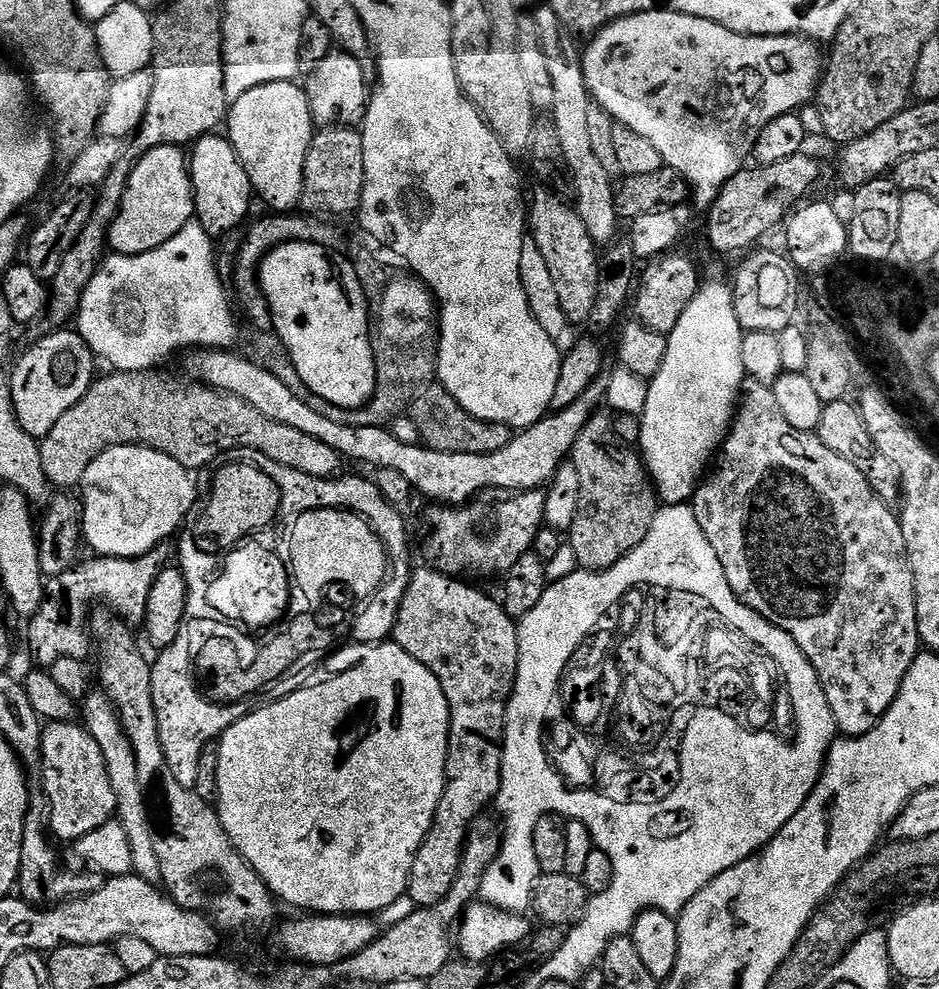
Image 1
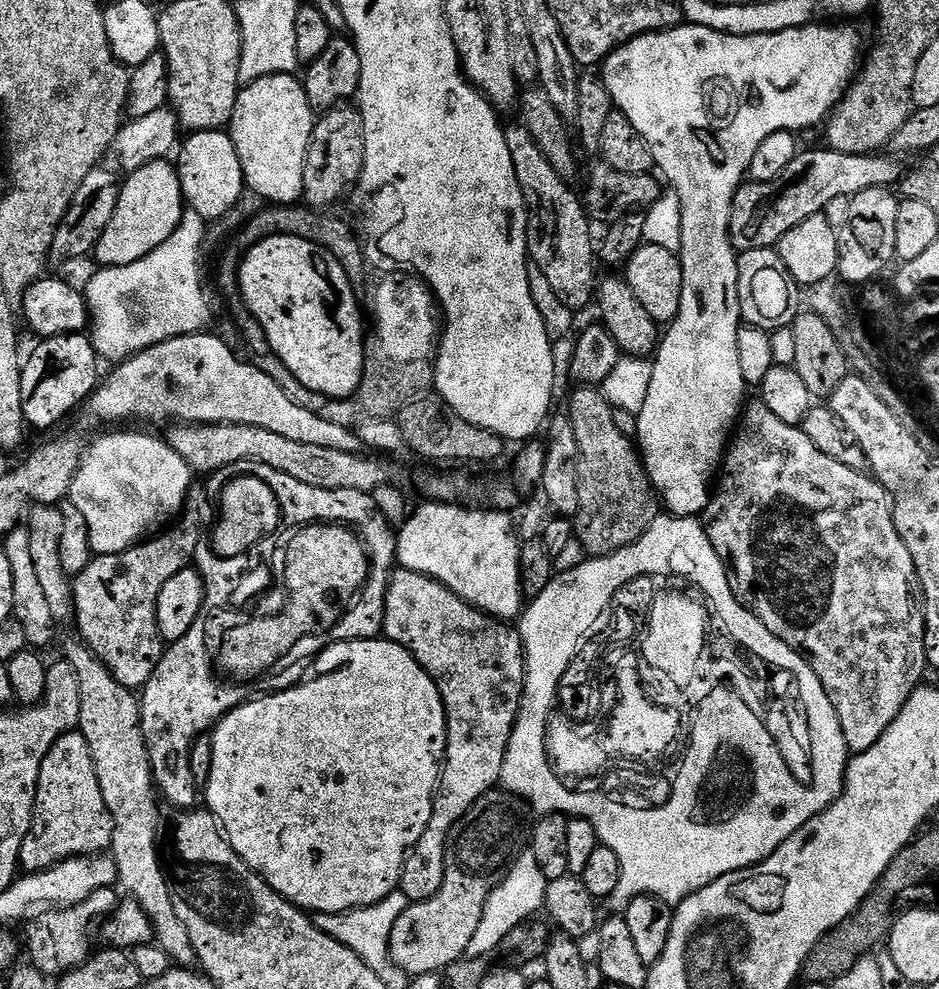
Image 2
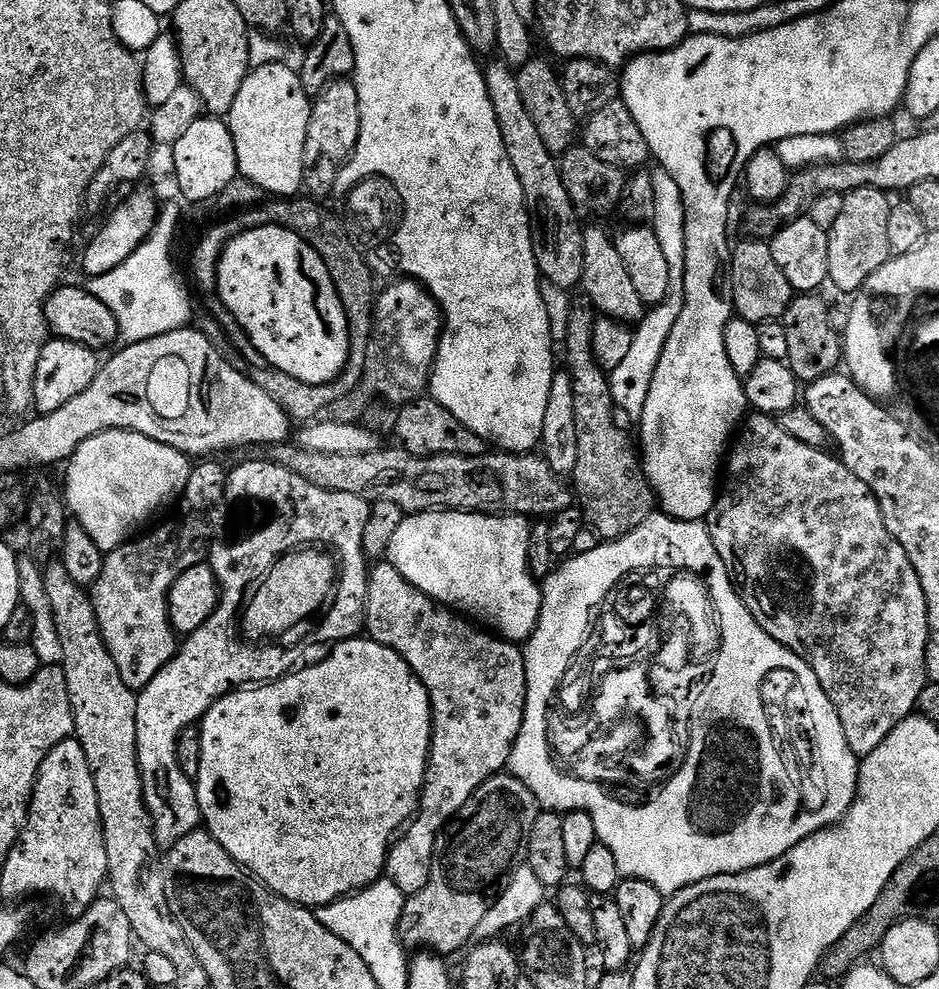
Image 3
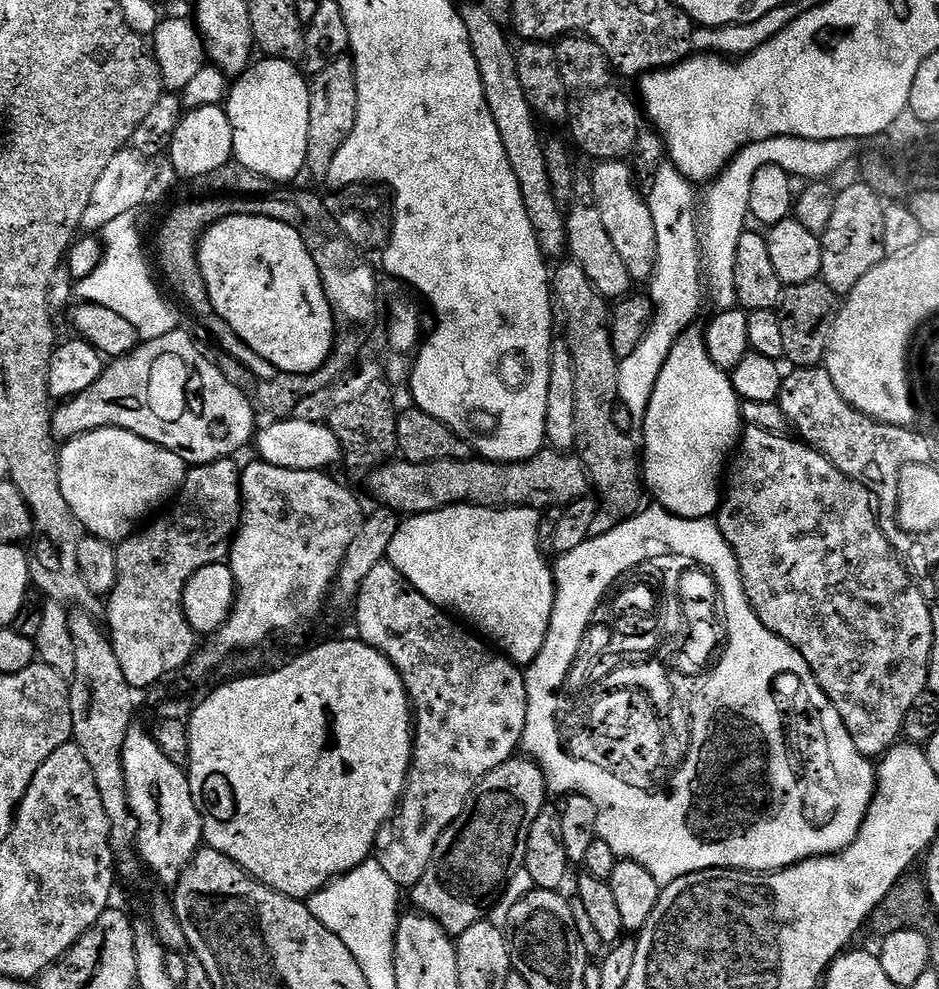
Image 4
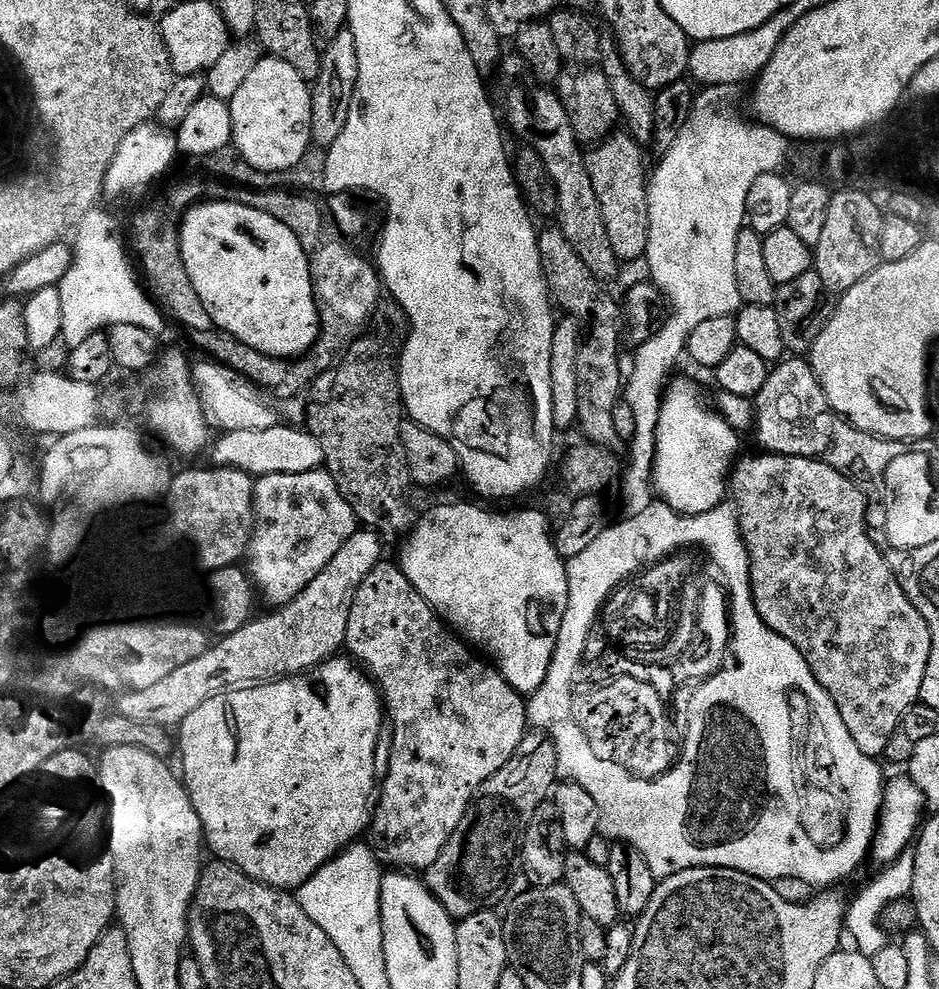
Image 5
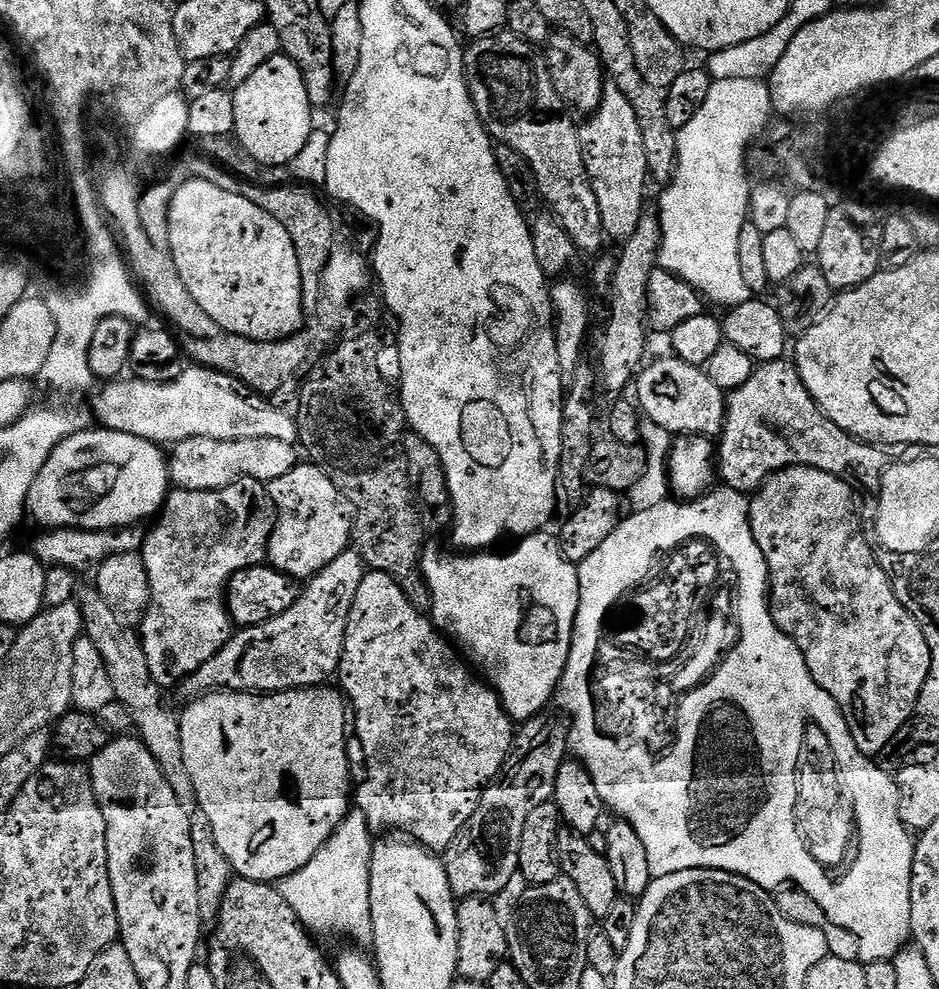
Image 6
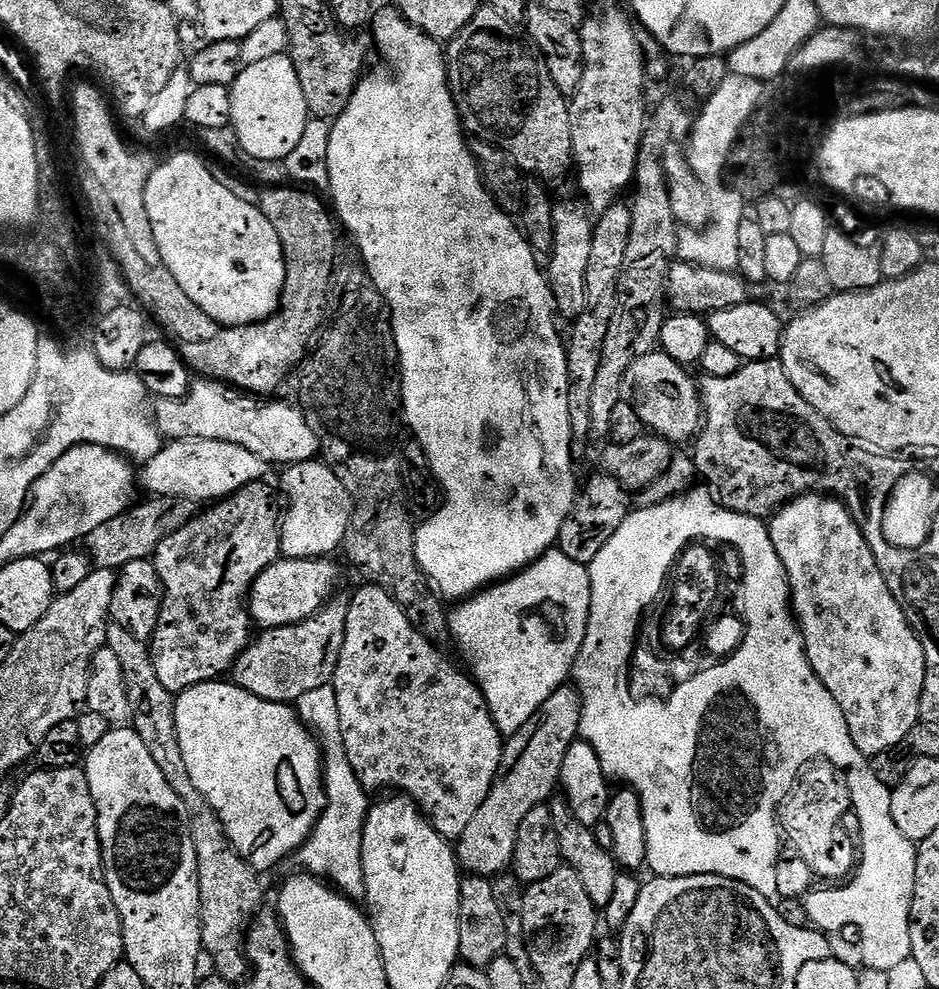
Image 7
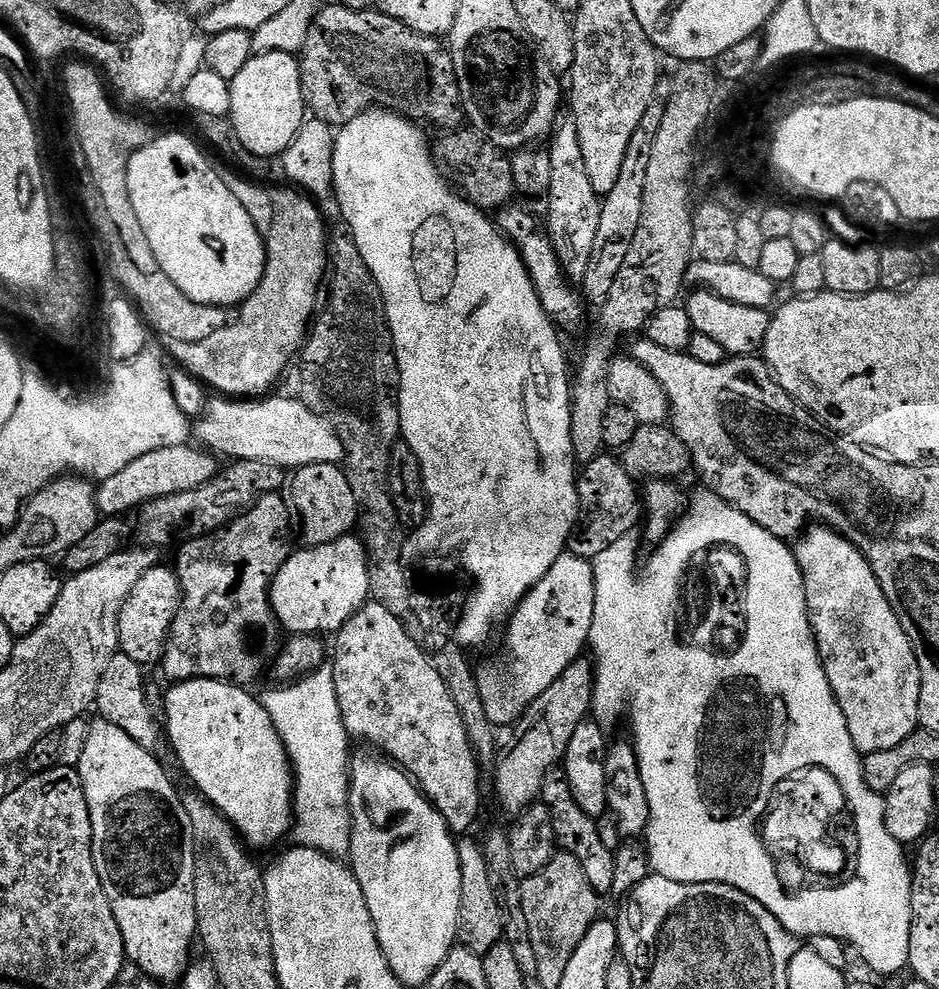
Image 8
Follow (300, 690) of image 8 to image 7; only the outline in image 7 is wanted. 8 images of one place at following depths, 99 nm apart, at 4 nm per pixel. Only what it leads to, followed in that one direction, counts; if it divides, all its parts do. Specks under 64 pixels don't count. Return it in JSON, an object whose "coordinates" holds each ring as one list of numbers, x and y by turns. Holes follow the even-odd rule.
{"coordinates":[[331,683,322,686,318,690,310,690,294,705,299,717,308,725,309,729,318,737,324,758,324,813,316,823,311,836,296,853,294,860,301,864,305,873,311,874,329,884,337,892,348,897,353,902,365,899,364,871,362,870,362,834,368,821,368,809,370,807,369,793,358,782,354,770,350,766,350,758,346,754,346,746,342,742,342,726,338,718,338,698,334,694]]}

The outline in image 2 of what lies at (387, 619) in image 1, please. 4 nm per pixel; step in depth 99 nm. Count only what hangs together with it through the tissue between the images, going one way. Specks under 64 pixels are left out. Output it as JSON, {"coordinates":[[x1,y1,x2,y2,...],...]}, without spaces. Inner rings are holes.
{"coordinates":[[234,462,235,468,252,468,253,481,271,490,282,508,285,521,292,526,309,524,342,524,352,529,368,550,368,580,360,589,358,597,351,606,331,625,337,641,374,640,383,633,386,590,397,567,396,537,397,529,389,524,381,511,374,506,372,493,362,490,322,490,322,486,306,486,306,482,298,482,298,478,290,478,290,474,278,474,278,470,264,472,264,466,258,462],[260,465,260,472,256,467],[347,612,347,613,346,613]]}

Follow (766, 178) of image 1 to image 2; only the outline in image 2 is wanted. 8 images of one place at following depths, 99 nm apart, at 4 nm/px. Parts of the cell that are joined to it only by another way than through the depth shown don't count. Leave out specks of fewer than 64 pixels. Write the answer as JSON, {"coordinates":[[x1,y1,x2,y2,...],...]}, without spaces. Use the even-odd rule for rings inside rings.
{"coordinates":[[827,146,813,152,797,151,795,158,770,182,745,182,736,191,730,210,730,238,737,253,776,248,780,239,798,222,823,213,833,198,846,195,857,196,862,190,871,188,891,189,899,185,905,171,896,154,842,154]]}

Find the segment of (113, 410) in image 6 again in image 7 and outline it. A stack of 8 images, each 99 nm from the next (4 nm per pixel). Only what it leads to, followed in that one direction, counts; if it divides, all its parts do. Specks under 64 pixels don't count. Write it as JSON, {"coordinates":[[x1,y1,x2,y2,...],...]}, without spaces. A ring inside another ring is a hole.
{"coordinates":[[200,378,189,387,188,393,180,400,157,399,154,404,154,419,156,428,161,437,169,441,181,440,182,438,214,438,218,442,234,442,238,446,246,446,250,454,258,454,258,458,268,461,269,465,284,464,291,466,301,464,304,460,317,459,320,452,320,443,310,430,306,418,301,414,299,407,288,404,271,404,268,398,257,398,255,395,247,395,242,400,234,398,238,394,237,389,221,384,218,380]]}

